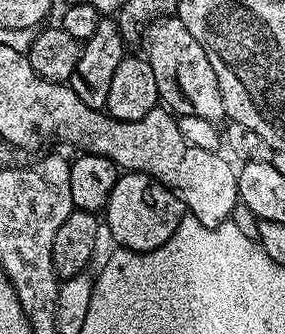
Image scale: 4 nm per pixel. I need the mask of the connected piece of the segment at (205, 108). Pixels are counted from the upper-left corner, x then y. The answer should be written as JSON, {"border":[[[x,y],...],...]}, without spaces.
{"border":[[[170,16],[154,22],[144,35],[144,46],[144,57],[149,59],[151,72],[155,72],[155,84],[159,84],[159,99],[174,115],[203,116],[218,124],[226,121],[219,80],[215,80],[215,68],[211,68],[211,60],[207,60],[203,44],[187,32],[180,18]]]}

